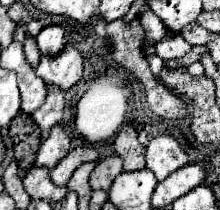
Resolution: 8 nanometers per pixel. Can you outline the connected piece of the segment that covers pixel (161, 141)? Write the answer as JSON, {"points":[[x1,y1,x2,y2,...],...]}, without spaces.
{"points":[[160,134,146,146,146,168,154,172,158,180,164,180,170,172,188,164,188,156,176,138]]}

